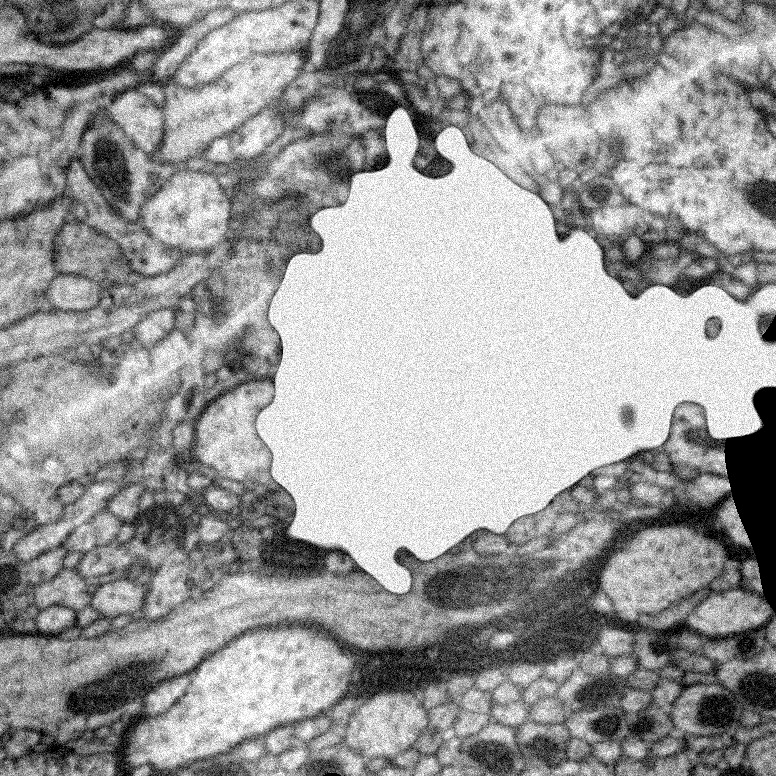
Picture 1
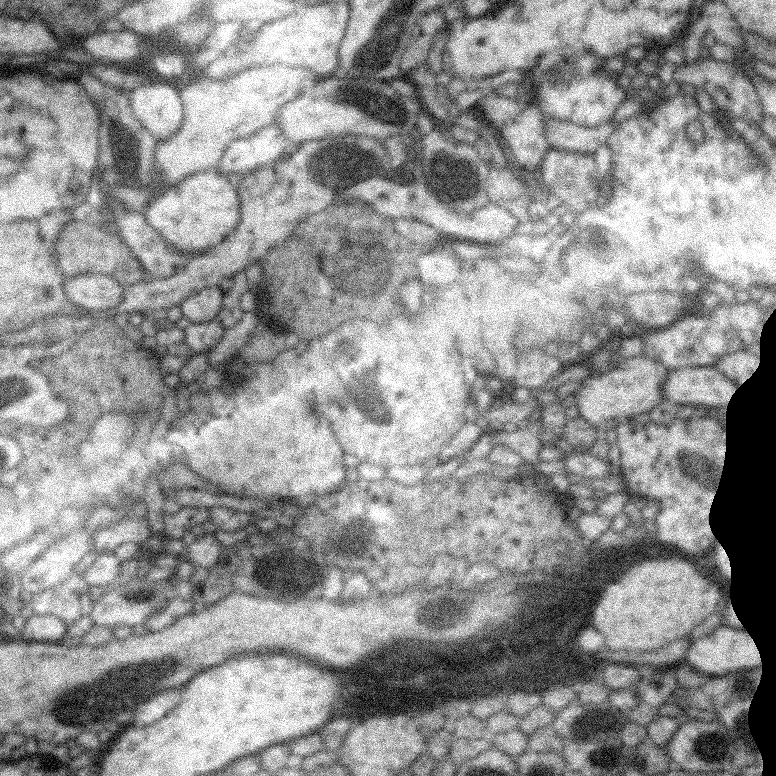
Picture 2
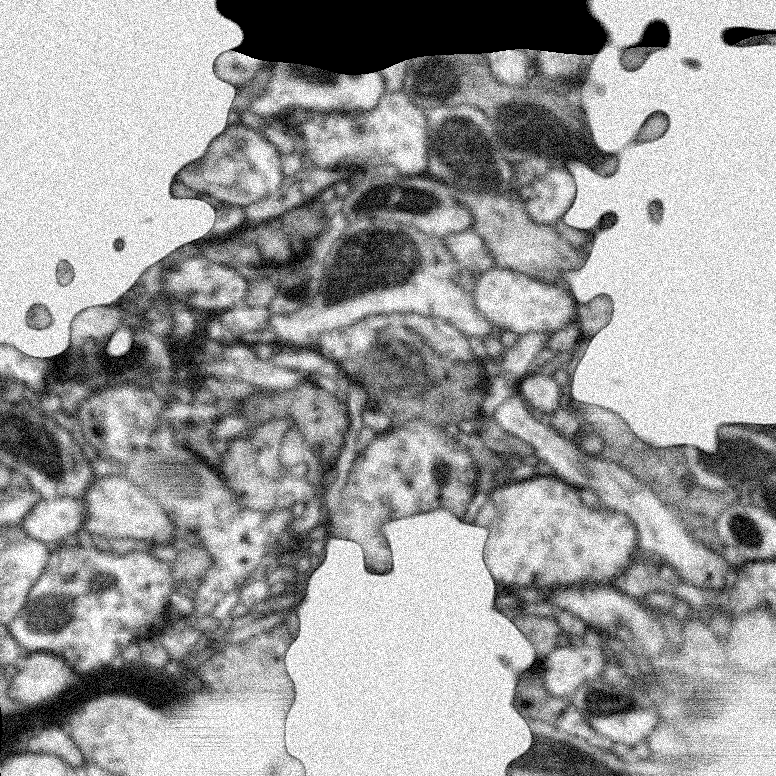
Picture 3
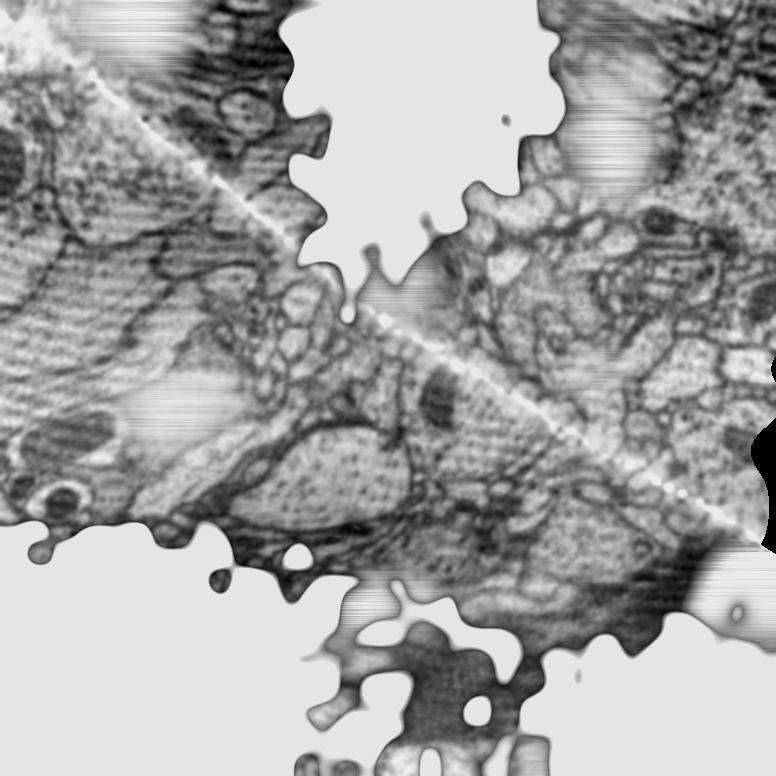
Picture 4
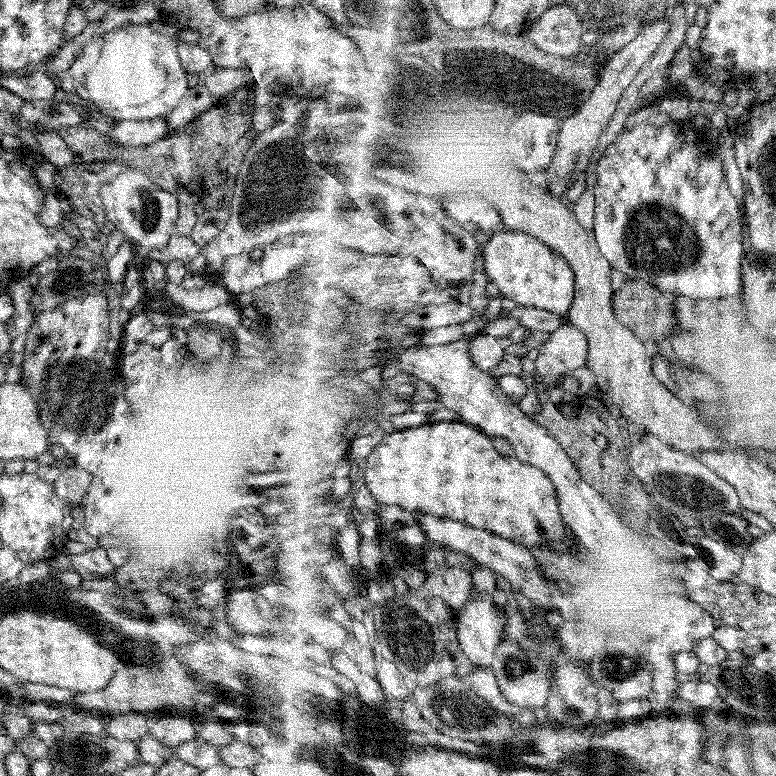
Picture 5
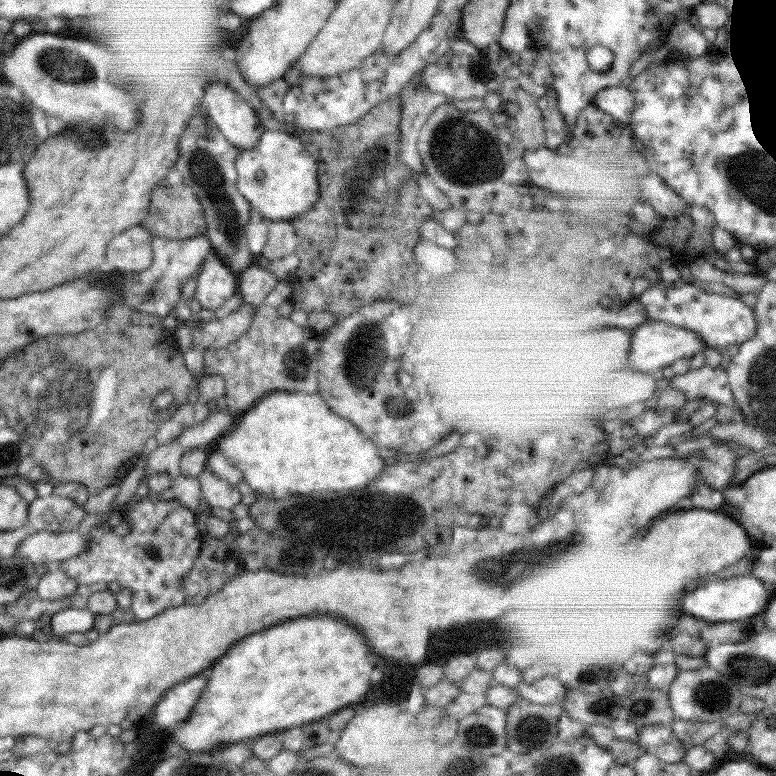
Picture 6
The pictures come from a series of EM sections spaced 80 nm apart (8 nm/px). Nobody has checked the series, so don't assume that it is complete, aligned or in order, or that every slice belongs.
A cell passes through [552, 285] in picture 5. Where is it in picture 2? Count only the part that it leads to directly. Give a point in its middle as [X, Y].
[202, 213]

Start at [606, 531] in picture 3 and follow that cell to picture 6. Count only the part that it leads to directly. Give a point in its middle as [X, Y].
[289, 444]

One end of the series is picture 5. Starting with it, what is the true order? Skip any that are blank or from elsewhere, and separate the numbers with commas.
5, 3, 4, 2, 1, 6

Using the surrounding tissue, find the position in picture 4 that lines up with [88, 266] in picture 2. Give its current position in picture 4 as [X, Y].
[212, 259]

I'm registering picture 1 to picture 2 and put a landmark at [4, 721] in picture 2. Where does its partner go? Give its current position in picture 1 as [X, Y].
[15, 718]

